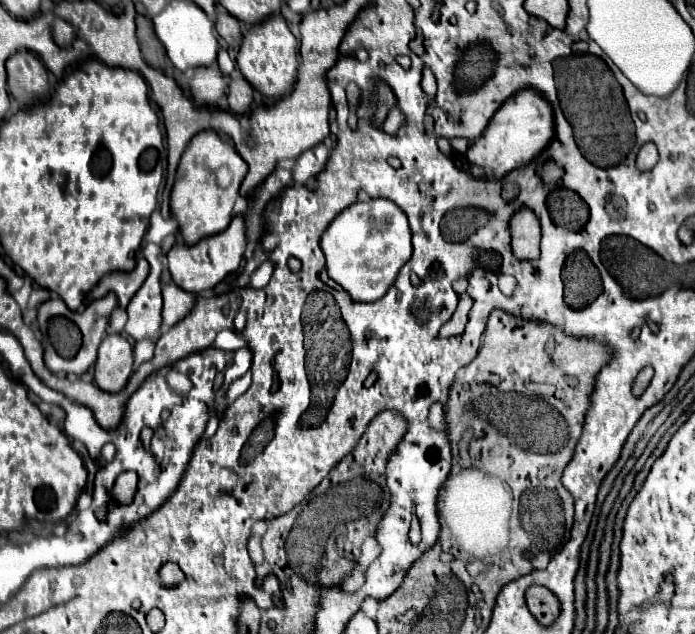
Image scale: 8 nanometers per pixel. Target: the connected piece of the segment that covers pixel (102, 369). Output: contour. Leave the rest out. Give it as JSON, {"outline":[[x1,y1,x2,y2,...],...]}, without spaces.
{"outline":[[120,333,106,335,98,347,98,361,94,371,96,385,108,393,120,391,132,375,132,363,132,343]]}

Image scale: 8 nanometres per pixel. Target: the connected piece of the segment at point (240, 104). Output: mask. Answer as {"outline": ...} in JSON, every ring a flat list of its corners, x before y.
{"outline":[[234,77,228,83,228,103,230,111,246,113,252,103,252,85,244,77]]}

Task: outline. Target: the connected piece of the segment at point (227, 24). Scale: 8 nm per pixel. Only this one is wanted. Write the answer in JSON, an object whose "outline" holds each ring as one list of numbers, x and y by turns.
{"outline":[[224,11,218,13,216,31,226,41,228,47,238,49,238,45,242,41,242,31,240,31,240,21,236,17,230,17,230,13,224,13]]}

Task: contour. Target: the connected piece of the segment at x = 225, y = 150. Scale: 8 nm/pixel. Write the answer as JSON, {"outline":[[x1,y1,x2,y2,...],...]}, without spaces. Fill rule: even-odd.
{"outline":[[204,129,192,137,188,143,174,181,174,189,170,195,170,209,180,221,180,231,186,245,194,245,208,235,216,235,224,231,232,219,234,203,240,195,240,183,248,171,246,161,236,153,236,147,230,137,216,133,214,129],[228,167,232,173,232,183,228,187,220,187,216,183,216,169]]}

